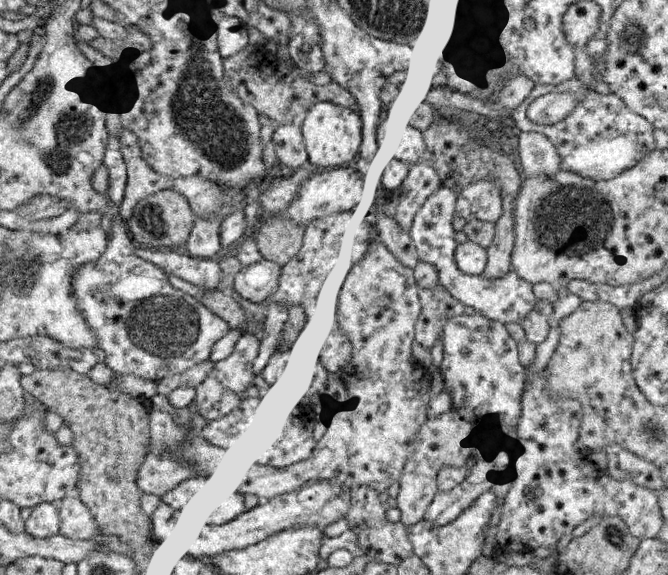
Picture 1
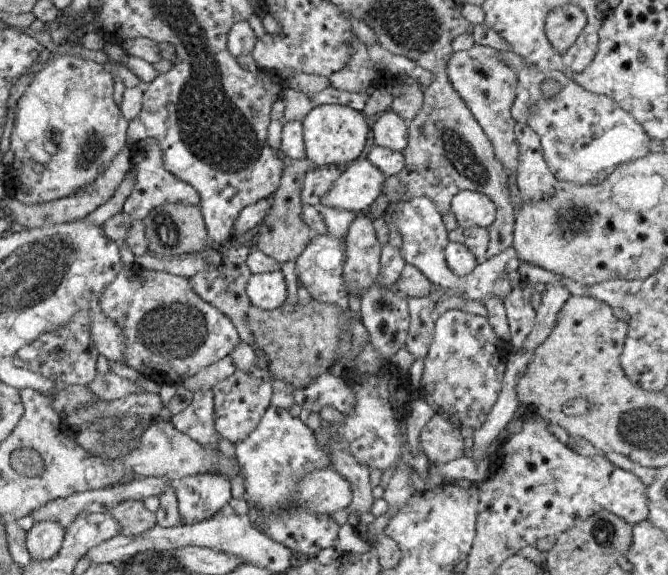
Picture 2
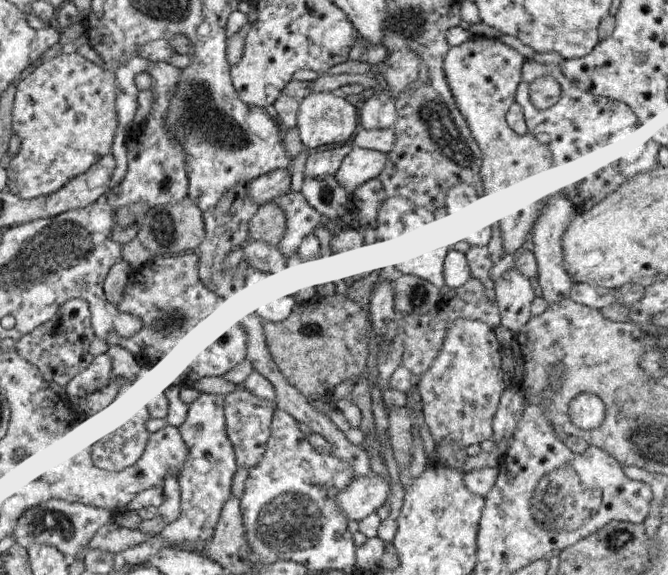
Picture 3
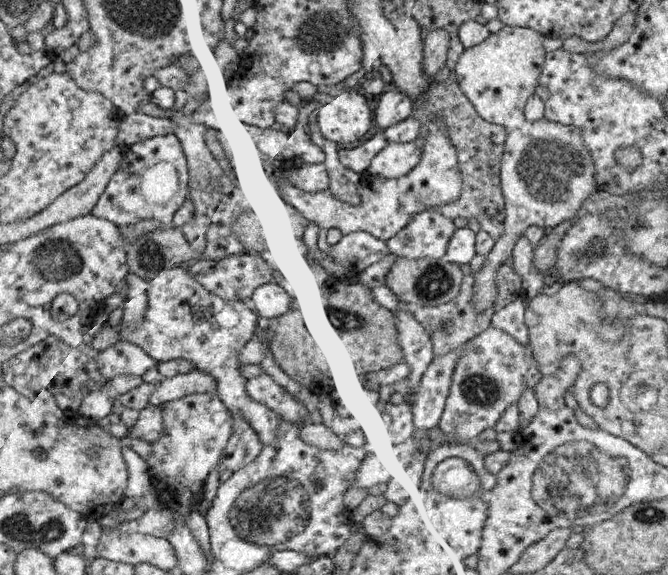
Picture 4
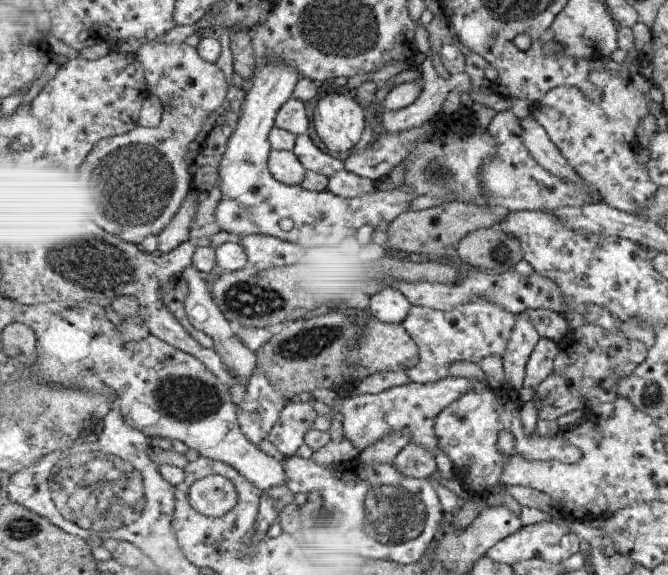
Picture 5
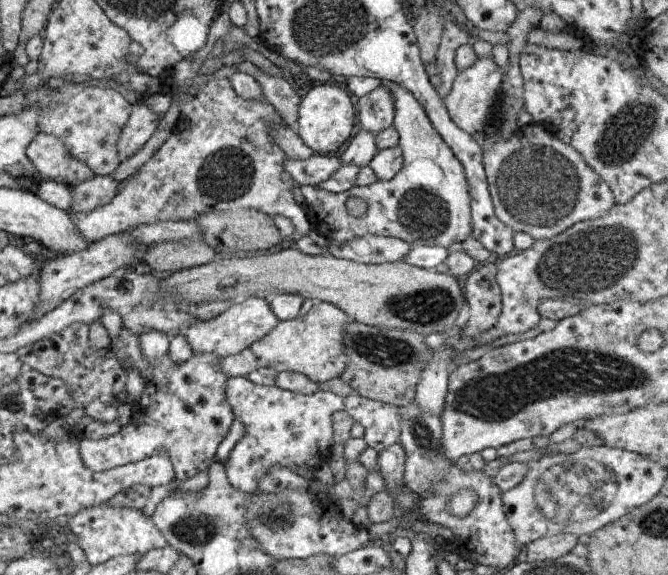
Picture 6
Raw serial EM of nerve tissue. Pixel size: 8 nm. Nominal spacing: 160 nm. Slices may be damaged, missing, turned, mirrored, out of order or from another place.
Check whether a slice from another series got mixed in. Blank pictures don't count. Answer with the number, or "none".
none

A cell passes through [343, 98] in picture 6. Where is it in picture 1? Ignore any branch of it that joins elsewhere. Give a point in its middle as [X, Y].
[332, 135]

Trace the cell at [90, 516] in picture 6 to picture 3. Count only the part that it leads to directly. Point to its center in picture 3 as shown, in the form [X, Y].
[181, 565]

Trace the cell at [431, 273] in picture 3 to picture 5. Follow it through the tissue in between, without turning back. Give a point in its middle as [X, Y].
[263, 251]

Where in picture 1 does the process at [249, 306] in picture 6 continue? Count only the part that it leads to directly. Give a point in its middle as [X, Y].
[147, 328]

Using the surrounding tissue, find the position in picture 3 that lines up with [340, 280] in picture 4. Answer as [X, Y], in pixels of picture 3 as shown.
[326, 301]

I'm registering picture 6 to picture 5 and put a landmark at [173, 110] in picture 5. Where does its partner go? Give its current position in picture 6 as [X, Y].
[494, 110]

